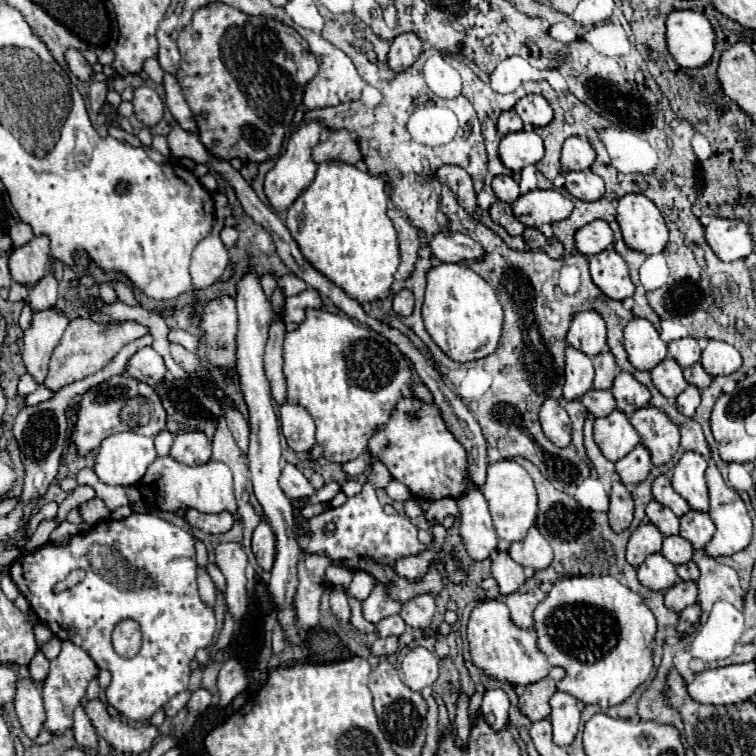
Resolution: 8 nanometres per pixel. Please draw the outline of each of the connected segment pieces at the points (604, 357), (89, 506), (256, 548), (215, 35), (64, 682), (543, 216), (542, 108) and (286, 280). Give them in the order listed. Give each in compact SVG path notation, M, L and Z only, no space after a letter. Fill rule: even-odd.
M601 352L599 356L593 358L593 364L595 364L593 388L595 390L609 390L613 386L613 378L617 372L615 358L611 356L611 352Z
M97 496L87 500L87 502L83 502L83 504L79 504L77 512L81 514L83 522L87 522L91 526L95 526L95 524L99 524L99 522L109 518L109 510L107 510L105 502L101 498L97 498Z
M259 522L253 532L253 554L261 570L269 572L275 560L275 534L271 532L271 526L267 522Z
M207 4L193 14L191 24L177 38L181 64L177 82L195 114L199 140L209 152L221 160L239 158L243 162L267 162L281 152L285 128L291 124L297 106L303 102L303 92L309 80L319 70L319 64L307 42L279 20L249 16L227 4Z
M63 642L63 650L55 660L51 660L51 670L43 684L43 704L47 710L45 730L49 730L51 734L61 734L67 728L72 727L74 709L80 704L81 698L85 696L89 682L93 678L97 678L97 674L99 674L97 664L89 658L89 654L83 648L79 648L71 642Z
M531 190L511 204L515 218L531 228L555 224L571 214L573 202L557 190Z
M527 94L521 100L517 100L515 112L521 116L523 124L533 126L533 128L547 126L553 120L553 108L539 94Z
M287 274L277 280L277 288L281 288L285 296L295 296L295 294L303 292L307 288L307 284L301 278L297 278L295 274Z

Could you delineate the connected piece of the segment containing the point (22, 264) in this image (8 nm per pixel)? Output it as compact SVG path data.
M35 236L21 248L13 248L9 258L9 270L15 282L23 286L35 286L47 274L49 240L47 236Z

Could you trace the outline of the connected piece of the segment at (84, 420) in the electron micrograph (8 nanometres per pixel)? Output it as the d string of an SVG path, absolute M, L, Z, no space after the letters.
M131 374L113 376L111 380L91 388L81 396L79 420L73 426L71 440L77 446L77 452L85 456L97 450L99 444L115 432L139 432L145 436L157 436L161 430L165 430L165 420L167 412L153 386L133 378Z

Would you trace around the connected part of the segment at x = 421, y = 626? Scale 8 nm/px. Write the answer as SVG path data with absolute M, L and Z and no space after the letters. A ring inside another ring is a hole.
M427 594L417 596L405 602L399 614L405 620L405 624L411 626L413 630L423 630L423 632L431 630L431 620L435 614L435 598Z

